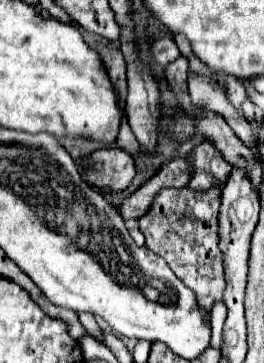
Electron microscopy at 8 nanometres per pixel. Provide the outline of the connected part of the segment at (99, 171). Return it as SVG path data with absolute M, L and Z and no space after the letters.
M100 148L92 152L86 170L82 172L84 182L104 188L106 192L128 188L134 174L134 158L120 148Z

